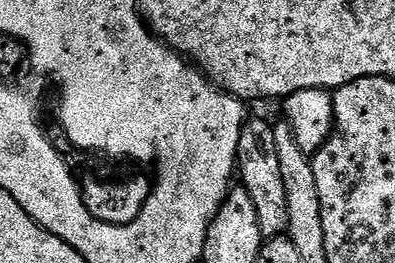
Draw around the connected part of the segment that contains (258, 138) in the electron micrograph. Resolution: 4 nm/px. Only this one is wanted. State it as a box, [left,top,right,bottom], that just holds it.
[237,119,289,240]

